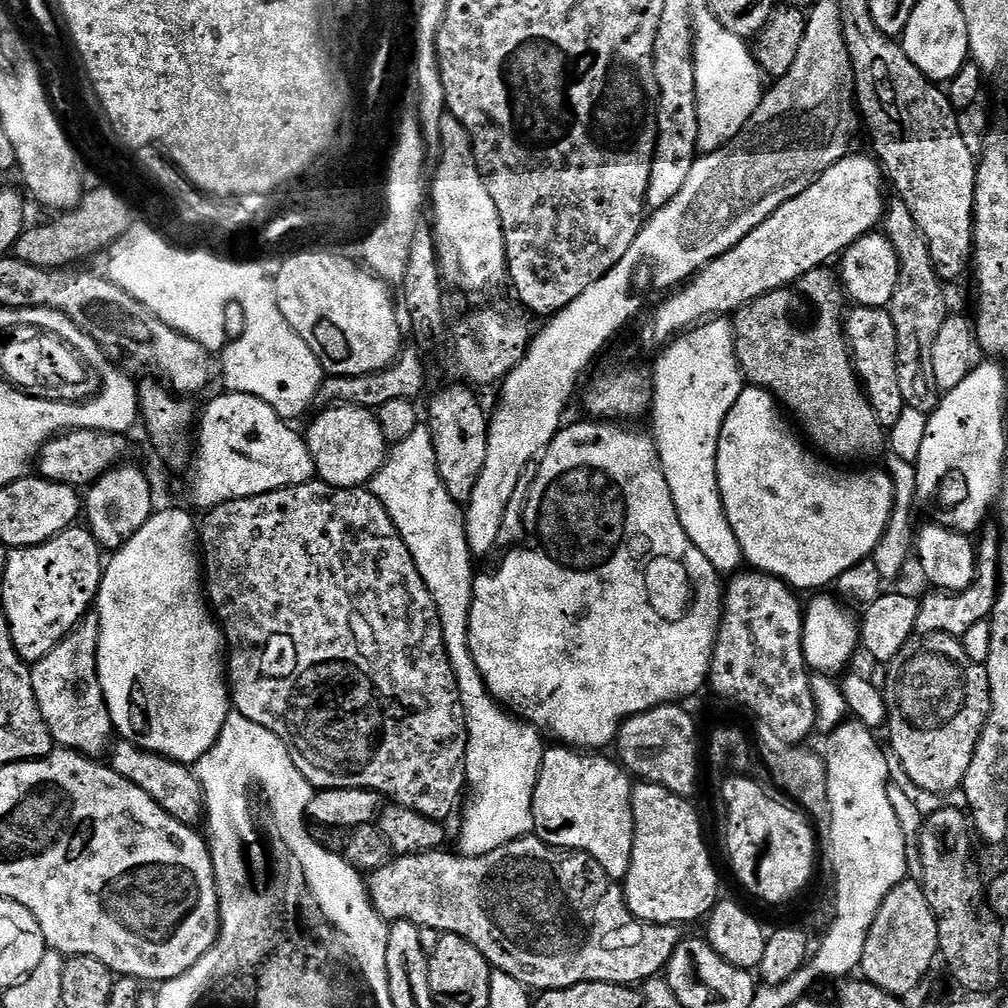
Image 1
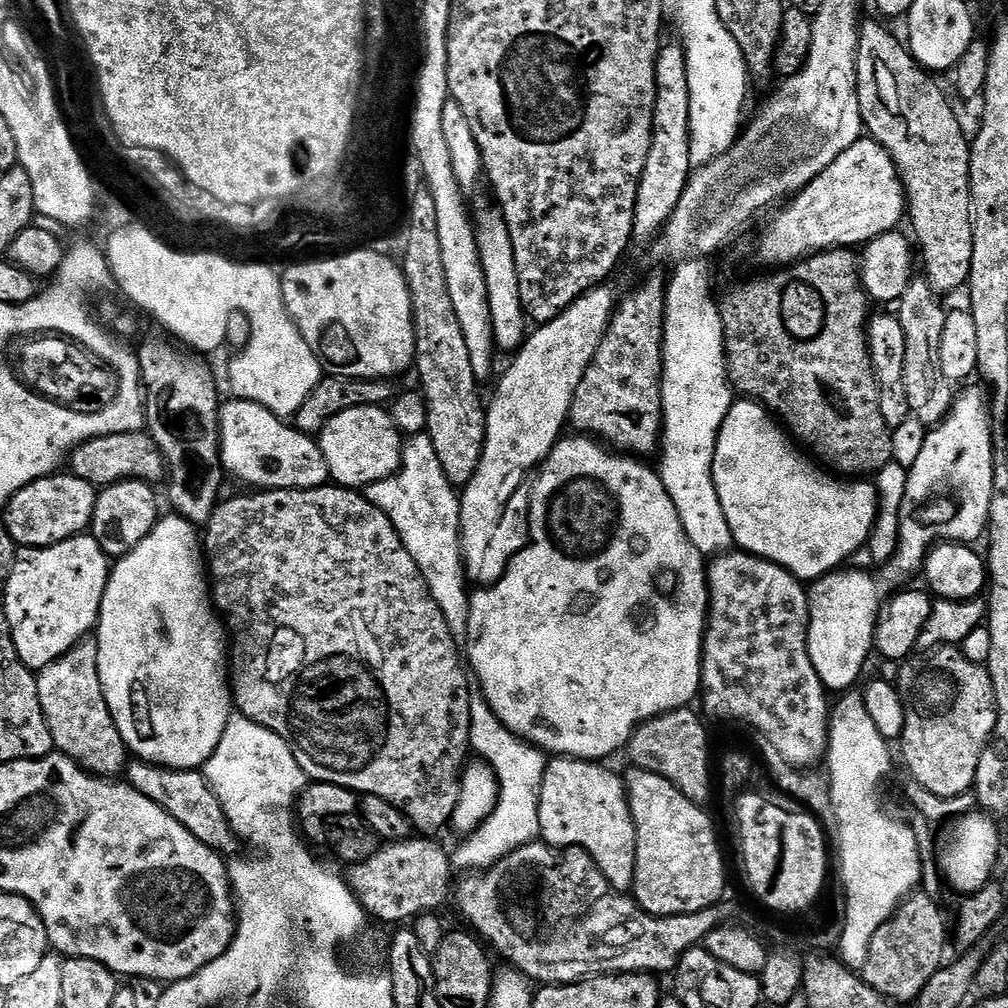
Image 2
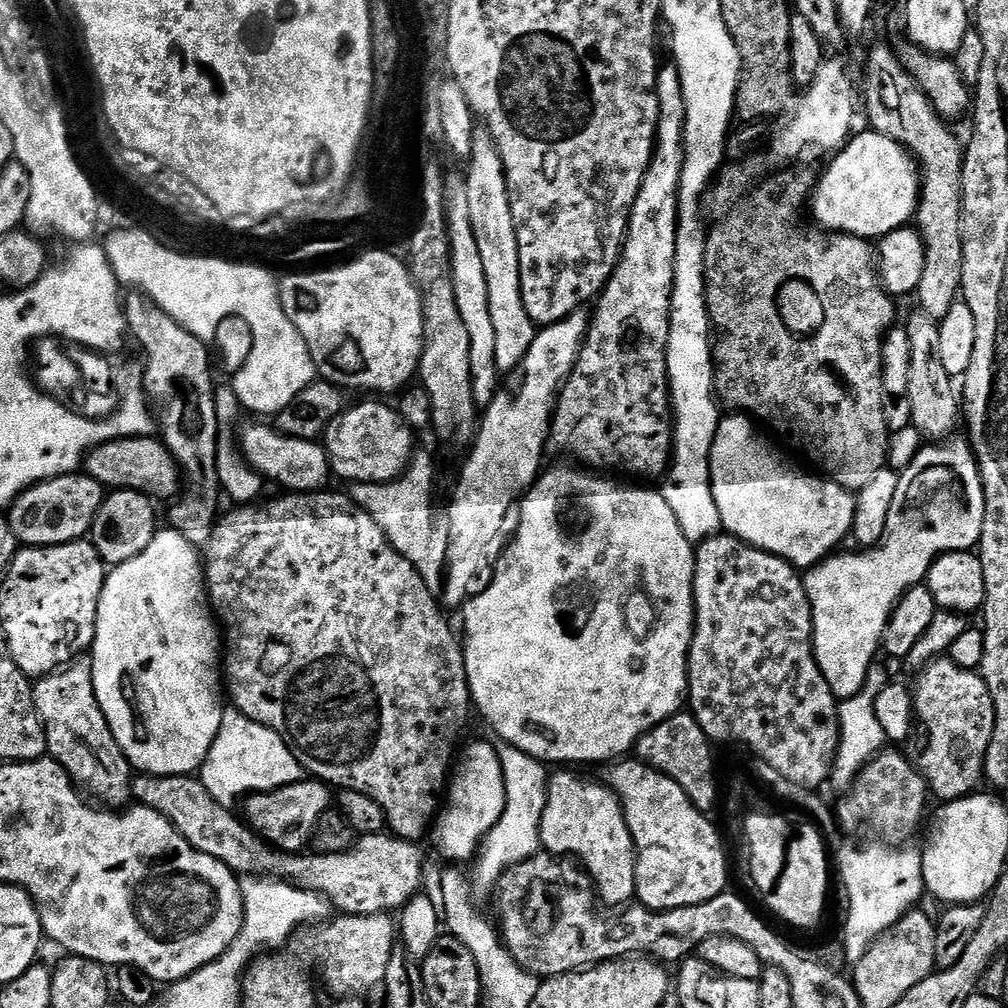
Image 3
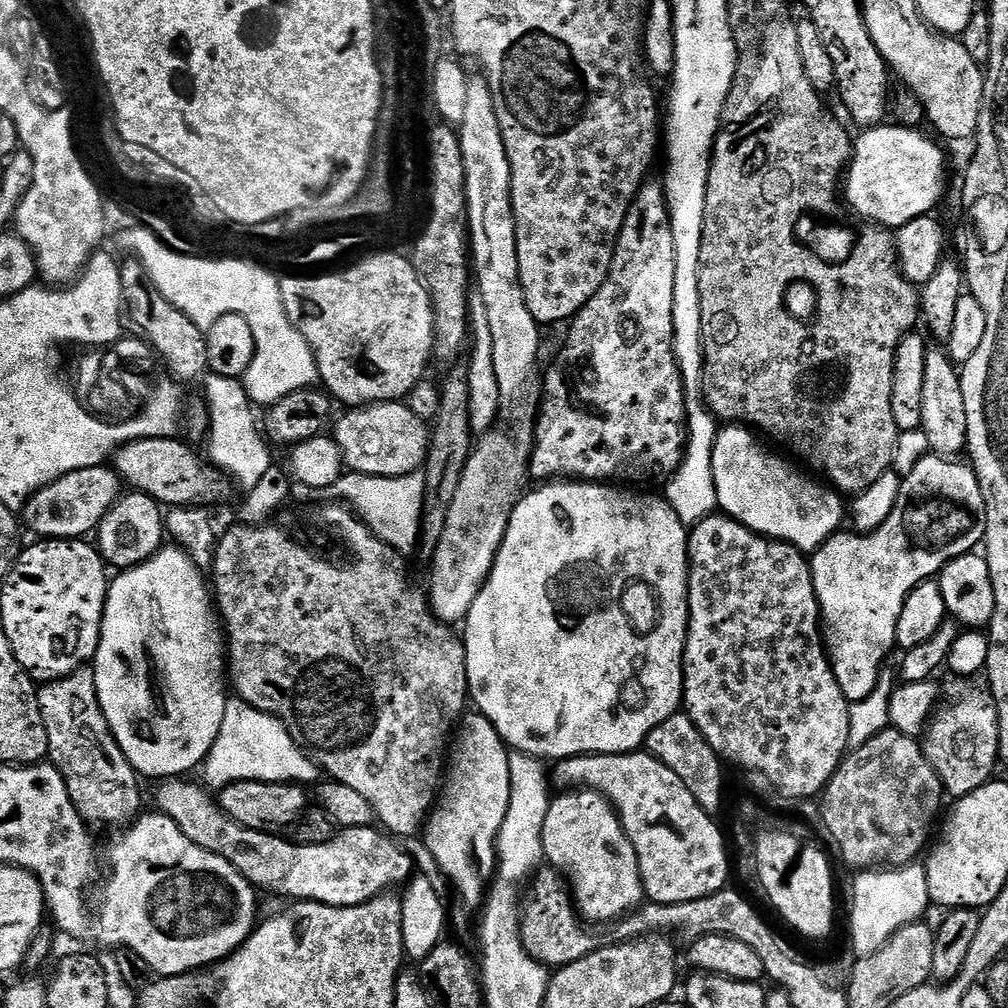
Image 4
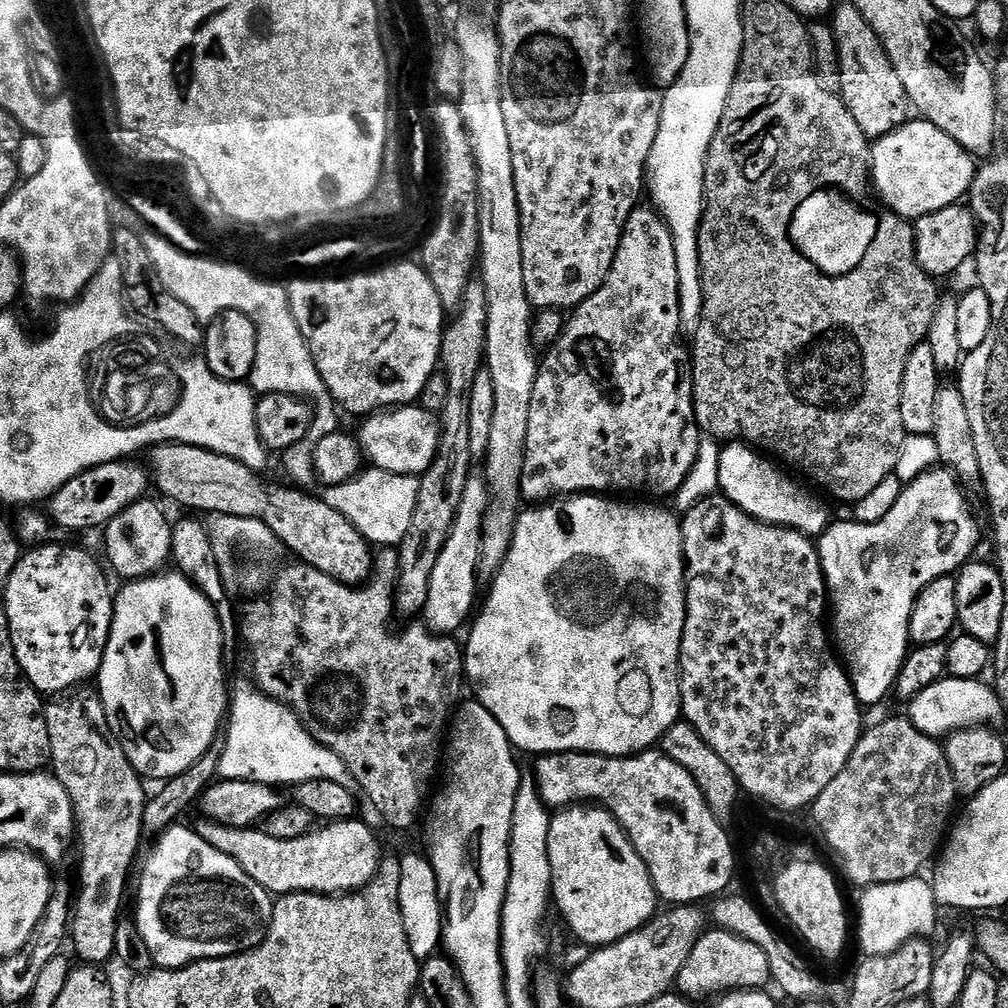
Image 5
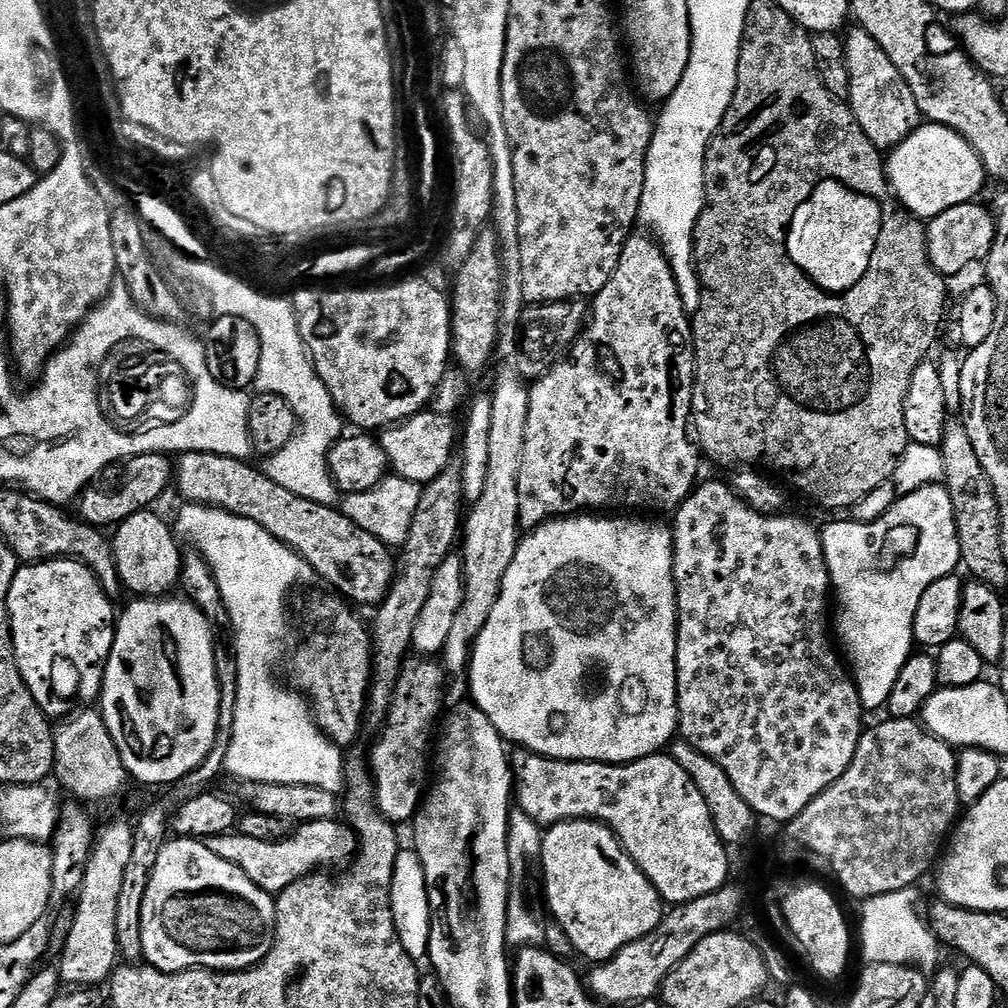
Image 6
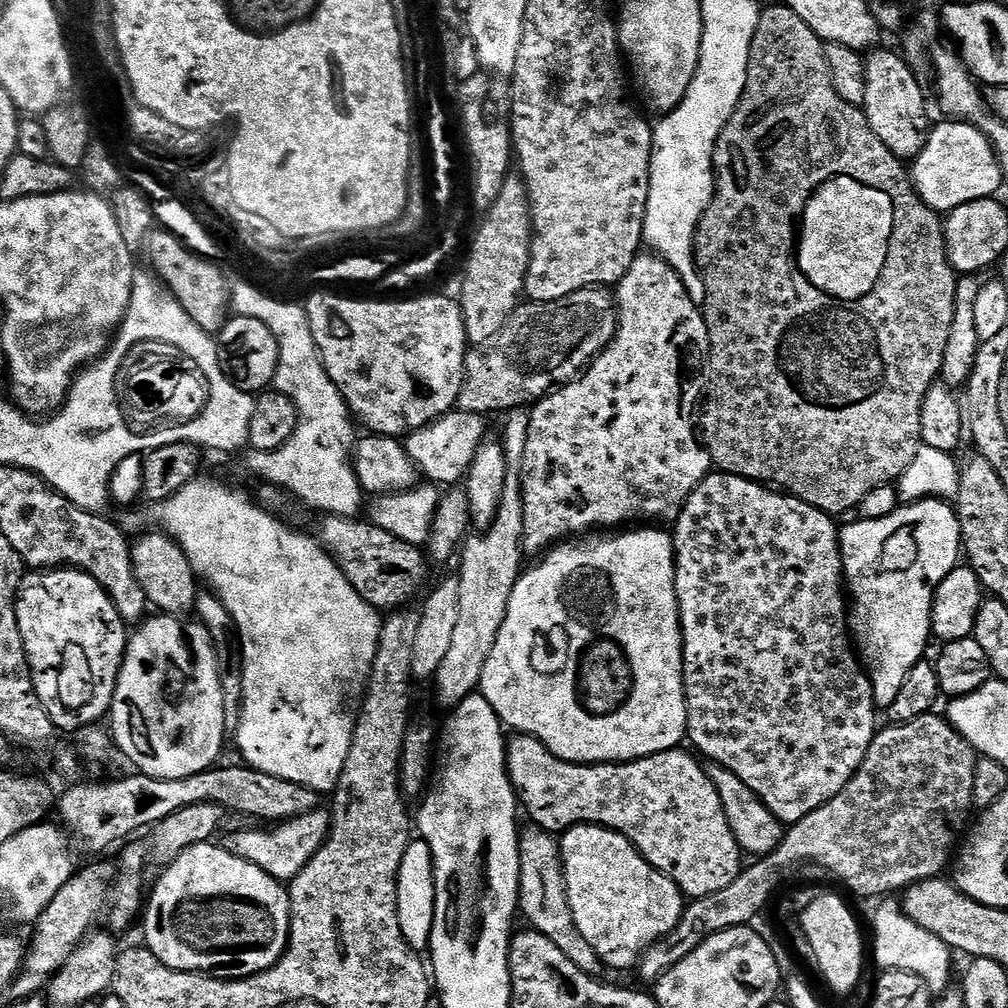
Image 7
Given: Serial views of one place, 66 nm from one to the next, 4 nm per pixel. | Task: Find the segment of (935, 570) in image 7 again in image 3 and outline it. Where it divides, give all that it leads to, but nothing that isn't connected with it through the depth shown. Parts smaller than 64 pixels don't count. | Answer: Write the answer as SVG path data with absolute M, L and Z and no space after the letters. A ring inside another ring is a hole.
M949 438L943 442L932 442L921 447L920 453L910 462L908 468L899 473L897 496L894 498L893 506L890 508L889 520L886 522L886 530L882 539L869 552L844 552L833 554L827 560L821 560L815 568L811 569L804 576L804 589L810 598L812 607L812 649L816 651L816 661L830 686L830 690L835 694L837 701L849 700L854 694L863 692L864 683L868 677L868 671L873 664L877 663L876 651L881 651L884 642L884 631L888 625L888 619L892 616L892 611L896 604L909 588L914 588L925 583L928 571L931 570L934 561L944 555L945 552L967 552L975 549L982 538L984 529L984 519L986 518L986 498L984 497L984 482L980 477L980 465L976 453L971 443L967 439Z

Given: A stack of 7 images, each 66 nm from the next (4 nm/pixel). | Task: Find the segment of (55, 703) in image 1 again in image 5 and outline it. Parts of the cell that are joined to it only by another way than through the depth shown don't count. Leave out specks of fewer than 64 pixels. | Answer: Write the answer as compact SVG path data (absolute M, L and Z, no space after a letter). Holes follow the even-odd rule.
M77 691L77 696L56 698L44 709L44 721L50 738L50 768L62 782L72 803L72 814L76 817L78 852L80 848L80 897L74 900L74 915L70 920L70 944L76 947L83 963L88 966L104 966L115 957L115 934L121 919L120 906L124 890L128 886L128 875L132 872L132 862L144 831L144 784L139 772L126 758L126 754L108 731L108 719L99 695Z

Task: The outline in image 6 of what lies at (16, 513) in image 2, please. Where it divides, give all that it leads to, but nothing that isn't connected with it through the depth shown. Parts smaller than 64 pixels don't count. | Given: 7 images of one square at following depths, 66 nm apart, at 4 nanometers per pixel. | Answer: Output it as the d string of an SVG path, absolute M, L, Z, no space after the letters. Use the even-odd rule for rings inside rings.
M150 452L141 456L134 456L123 465L124 477L120 480L117 488L107 492L104 488L89 486L81 491L78 497L80 504L79 519L88 524L97 526L115 526L120 521L130 518L135 512L148 510L153 507L152 503L174 484L174 460L171 455L162 452Z

